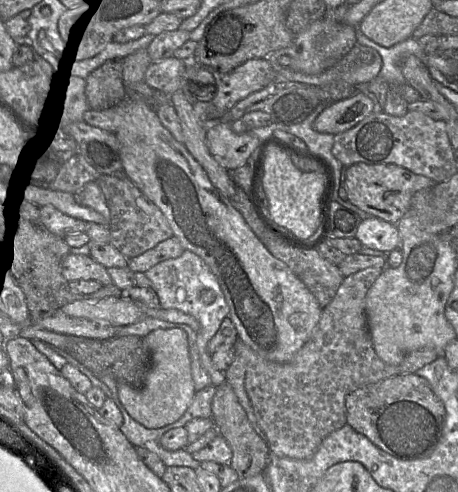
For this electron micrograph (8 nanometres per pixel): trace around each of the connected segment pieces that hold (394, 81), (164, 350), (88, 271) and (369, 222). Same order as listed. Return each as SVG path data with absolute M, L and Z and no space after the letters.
M356 29L358 44L375 49L382 59L381 70L377 77L386 81L390 86L407 84L402 74L402 60L407 55L414 55L425 64L425 52L414 38L408 38L392 47L383 47L364 36Z
M179 328L158 329L143 338L143 343L150 354L150 364L141 386L136 387L119 382L118 398L128 414L148 429L162 428L177 421L190 406L196 393L191 372L187 334Z
M69 253L62 260L62 274L69 281L84 279L96 280L103 286L112 284L107 268L90 256Z
M376 217L363 219L358 226L355 238L362 247L389 253L400 245L399 230L395 224Z

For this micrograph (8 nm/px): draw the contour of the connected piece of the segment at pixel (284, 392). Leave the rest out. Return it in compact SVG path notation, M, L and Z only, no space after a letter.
M368 267L344 277L332 301L323 308L311 337L289 362L269 361L240 339L234 344L234 361L225 371L226 382L231 385L251 425L272 454L298 460L311 458L330 433L347 424L345 401L348 394L391 376L415 373L439 356L436 350L423 348L408 353L399 364L391 365L376 354L365 314L365 297L382 270Z

